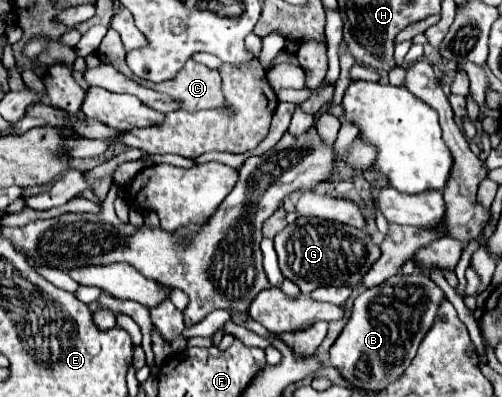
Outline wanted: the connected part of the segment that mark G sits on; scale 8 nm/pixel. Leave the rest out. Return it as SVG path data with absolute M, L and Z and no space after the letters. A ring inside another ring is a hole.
M298 217L294 223L286 225L274 237L274 249L282 275L296 283L302 293L312 293L314 289L326 285L354 287L368 273L372 263L380 259L380 247L366 231L312 217Z

